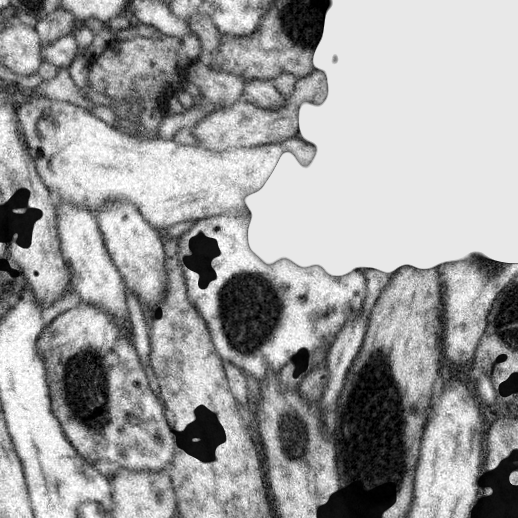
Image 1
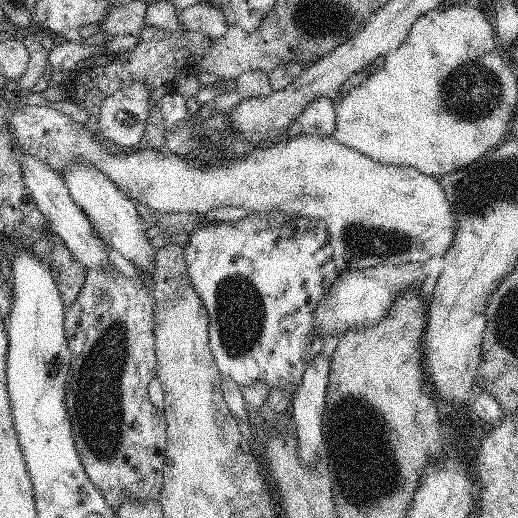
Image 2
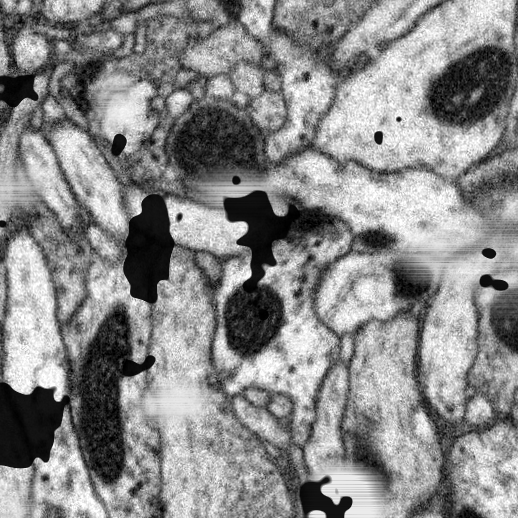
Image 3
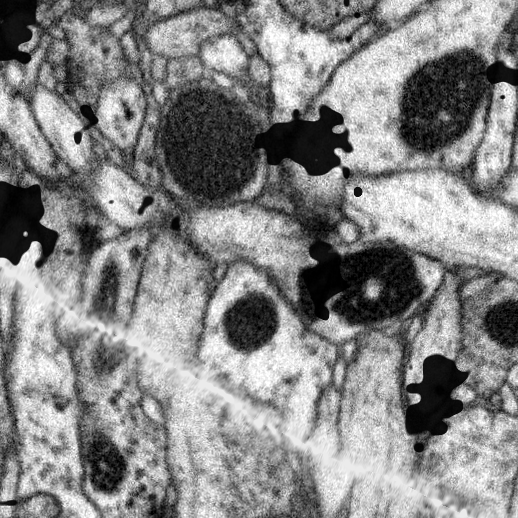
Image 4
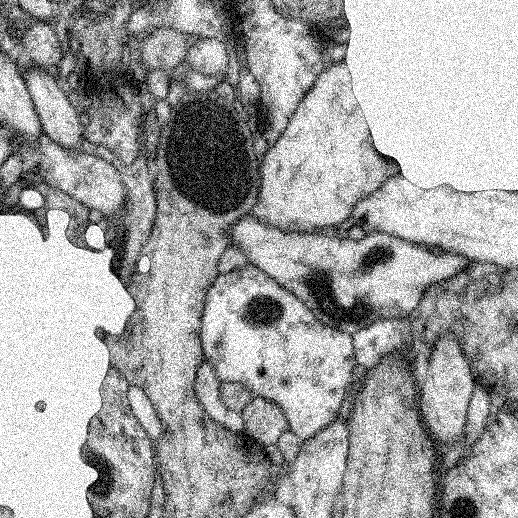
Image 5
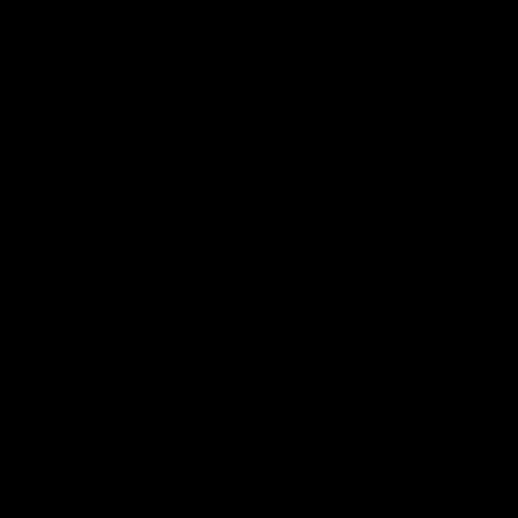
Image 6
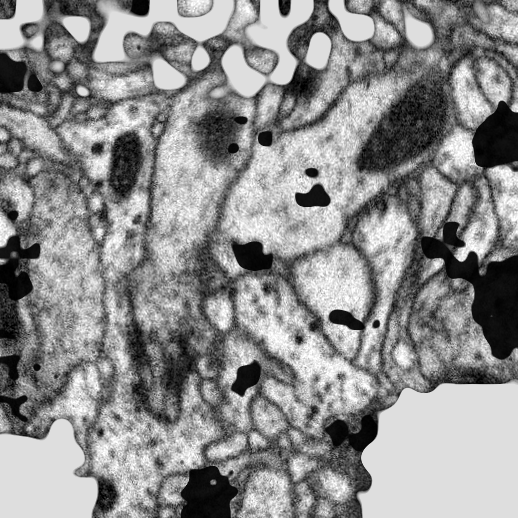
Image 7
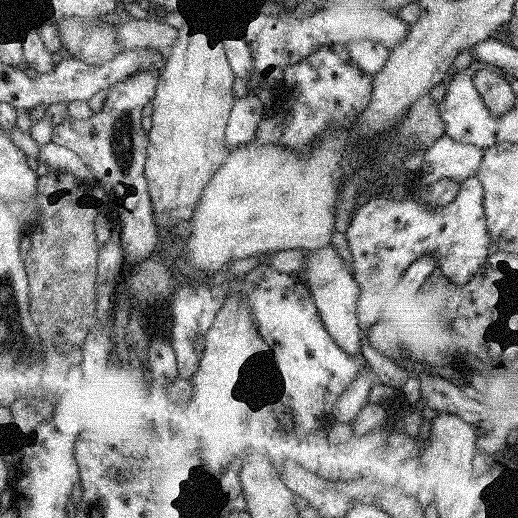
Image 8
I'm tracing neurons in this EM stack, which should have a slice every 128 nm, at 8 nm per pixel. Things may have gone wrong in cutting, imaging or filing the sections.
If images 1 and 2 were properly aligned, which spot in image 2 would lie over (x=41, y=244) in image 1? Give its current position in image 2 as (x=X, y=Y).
(x=32, y=226)

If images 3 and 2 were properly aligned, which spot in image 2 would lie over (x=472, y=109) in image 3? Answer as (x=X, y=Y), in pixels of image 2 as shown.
(x=462, y=117)

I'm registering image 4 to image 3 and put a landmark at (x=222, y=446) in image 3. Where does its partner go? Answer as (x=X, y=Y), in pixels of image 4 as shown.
(x=236, y=448)

